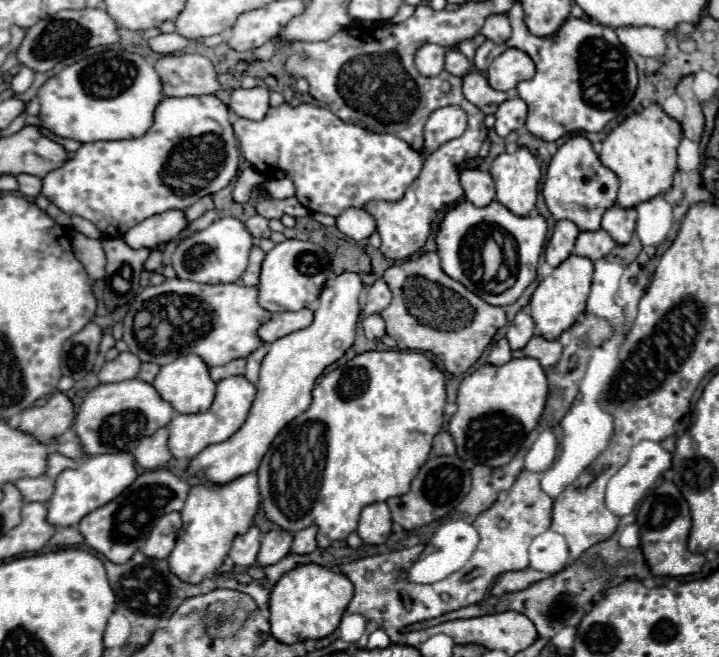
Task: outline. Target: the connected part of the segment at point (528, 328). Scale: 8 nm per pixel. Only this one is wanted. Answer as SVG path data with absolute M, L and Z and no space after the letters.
M522 310L514 318L514 322L508 326L508 332L506 332L510 350L522 350L532 336L534 336L534 322L532 322L528 310Z

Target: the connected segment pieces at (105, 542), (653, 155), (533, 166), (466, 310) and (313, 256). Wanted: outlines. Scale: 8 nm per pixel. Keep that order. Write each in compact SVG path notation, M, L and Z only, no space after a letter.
M160 468L154 472L144 472L142 476L136 478L136 482L124 494L120 494L116 500L108 502L106 506L86 514L80 520L78 530L84 536L84 544L90 546L92 550L96 550L98 554L104 554L110 562L124 564L138 550L142 550L144 542L148 540L148 536L160 516L184 508L188 490L190 490L190 486L166 468Z
M650 104L642 114L628 116L602 144L600 162L610 168L620 182L616 204L620 208L636 208L638 204L664 194L676 174L676 148L682 140L682 128L670 120L658 104Z
M518 148L516 152L500 154L490 168L490 176L496 184L496 200L504 204L512 214L516 216L530 216L536 206L538 196L538 184L542 178L542 170L536 162L536 158L530 154L528 148Z
M426 252L418 258L410 258L402 264L388 268L382 274L382 280L388 284L392 292L390 306L380 314L386 322L386 334L398 342L400 350L416 350L416 352L432 352L444 364L446 372L458 376L464 374L484 352L484 348L492 342L498 328L506 326L506 312L500 306L490 306L474 292L470 292L460 282L452 280L440 268L440 258L436 252Z
M284 240L276 244L262 262L262 274L258 284L258 300L262 308L270 312L302 310L318 300L322 288L332 278L332 254L314 242Z

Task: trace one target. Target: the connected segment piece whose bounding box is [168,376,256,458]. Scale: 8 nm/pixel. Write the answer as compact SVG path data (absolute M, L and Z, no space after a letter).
M230 376L222 382L218 382L216 398L214 398L214 404L210 406L210 410L200 412L200 414L188 414L188 416L176 414L168 422L170 454L174 458L192 458L198 452L202 452L206 446L228 440L244 424L244 420L250 412L250 406L254 402L254 396L256 396L256 388L244 376Z

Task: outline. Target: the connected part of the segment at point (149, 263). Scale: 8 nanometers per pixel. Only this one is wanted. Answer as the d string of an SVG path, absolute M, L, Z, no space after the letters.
M152 250L150 256L148 256L148 260L146 260L146 264L144 264L144 270L156 272L160 268L162 268L162 252L160 250Z

